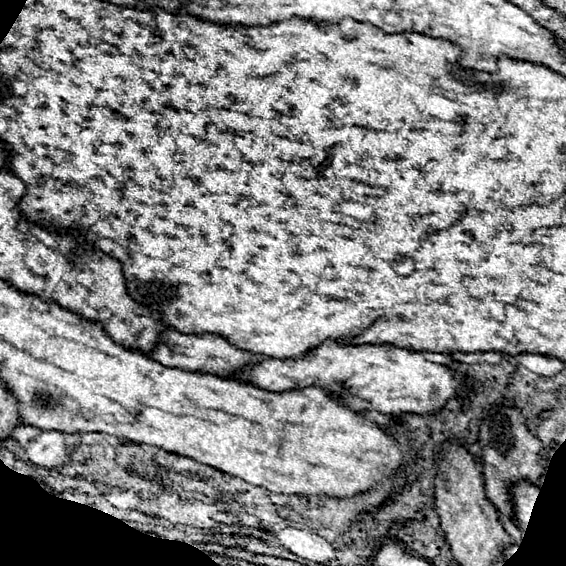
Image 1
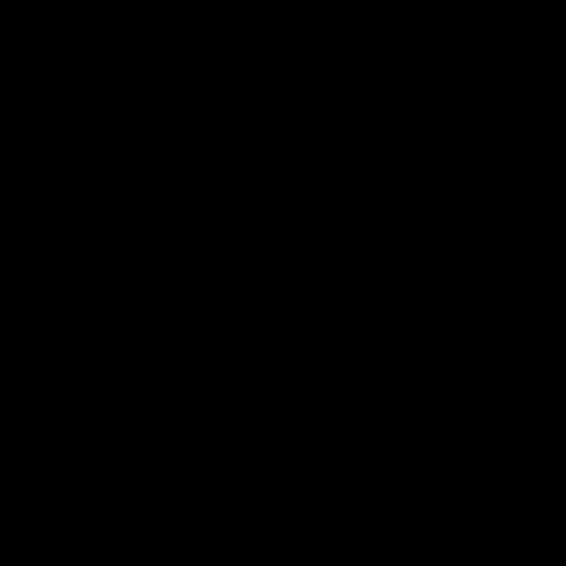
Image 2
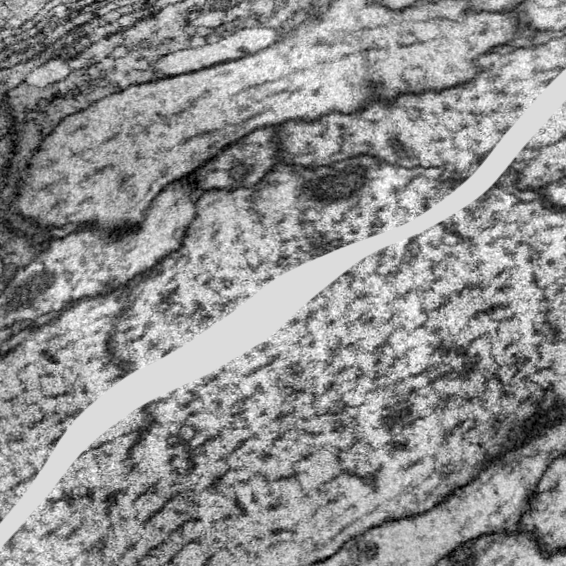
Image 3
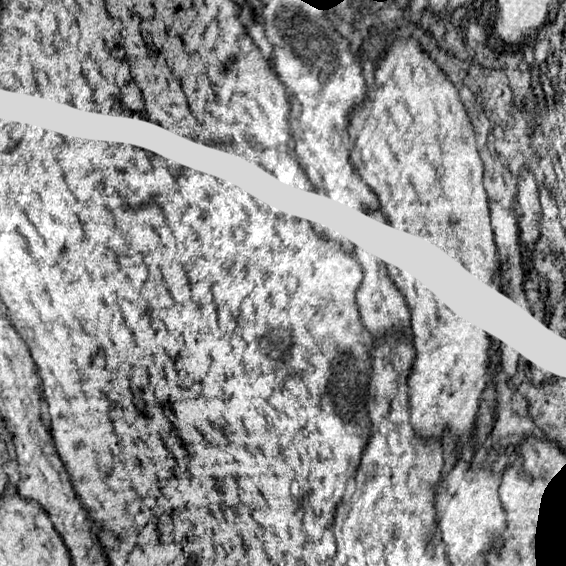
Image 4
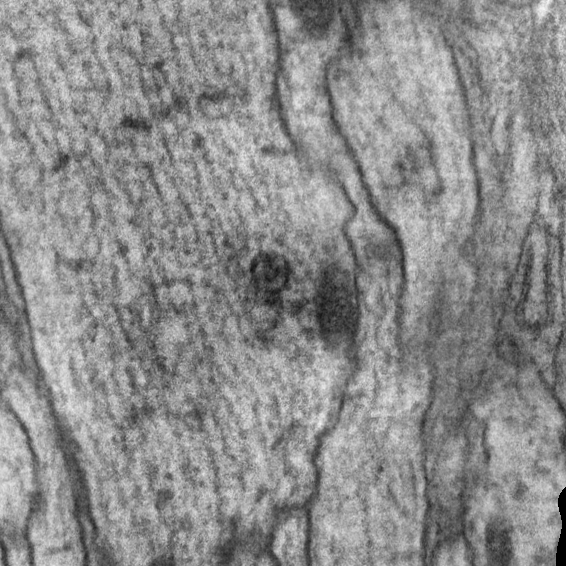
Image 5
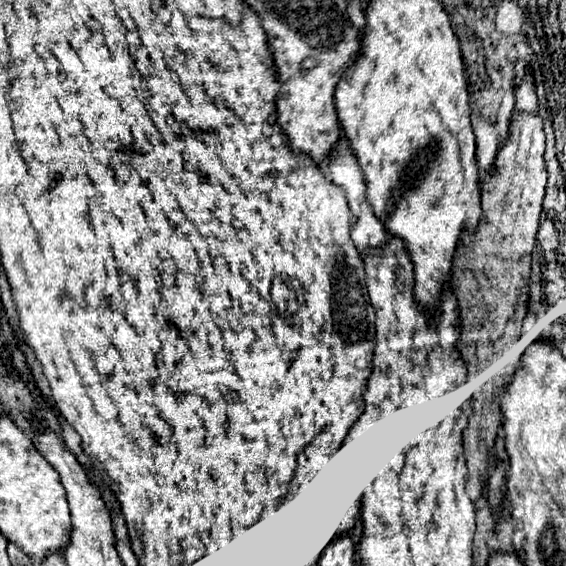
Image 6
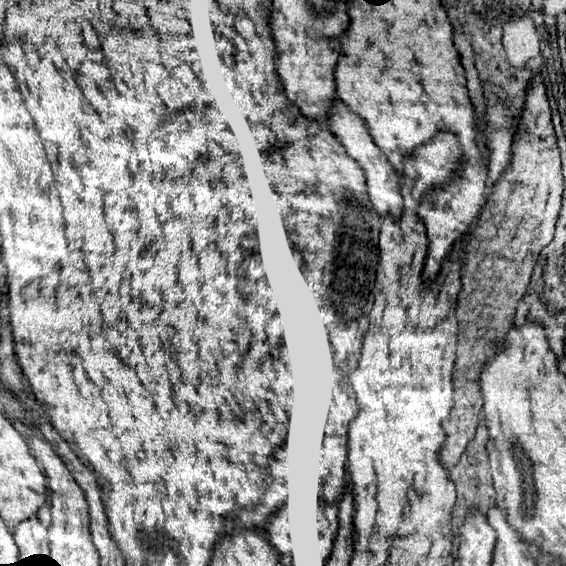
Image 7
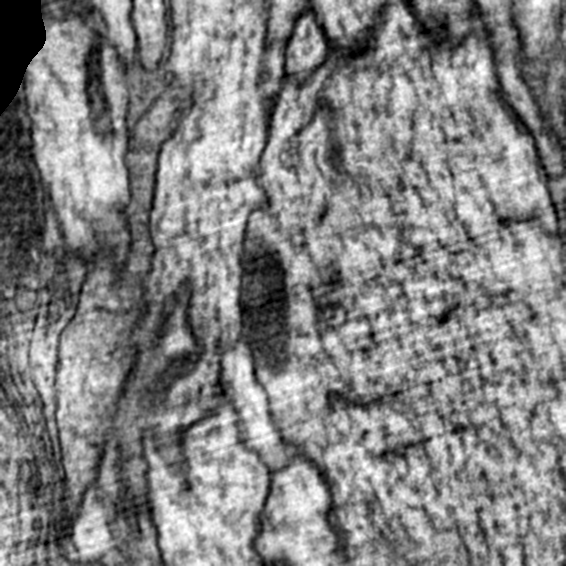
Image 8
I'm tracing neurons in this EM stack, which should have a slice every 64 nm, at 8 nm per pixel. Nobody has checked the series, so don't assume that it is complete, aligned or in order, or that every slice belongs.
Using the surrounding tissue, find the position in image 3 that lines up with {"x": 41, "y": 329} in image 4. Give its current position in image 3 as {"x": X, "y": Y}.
{"x": 327, "y": 529}

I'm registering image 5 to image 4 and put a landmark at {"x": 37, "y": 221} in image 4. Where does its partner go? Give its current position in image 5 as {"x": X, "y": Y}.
{"x": 45, "y": 129}

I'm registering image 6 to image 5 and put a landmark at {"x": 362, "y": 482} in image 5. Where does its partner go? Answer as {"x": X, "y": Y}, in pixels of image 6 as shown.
{"x": 404, "y": 508}

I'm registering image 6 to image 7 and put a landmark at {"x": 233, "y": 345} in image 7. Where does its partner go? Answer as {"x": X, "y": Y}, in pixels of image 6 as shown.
{"x": 283, "y": 362}

